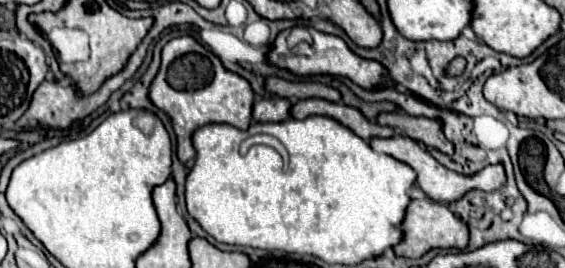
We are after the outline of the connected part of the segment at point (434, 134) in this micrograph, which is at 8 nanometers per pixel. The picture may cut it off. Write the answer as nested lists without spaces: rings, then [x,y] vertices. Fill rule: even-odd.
[[[392,112],[392,114],[380,114],[378,124],[392,126],[398,134],[404,134],[416,142],[424,142],[430,148],[438,148],[444,154],[454,154],[454,144],[444,136],[438,120]]]

